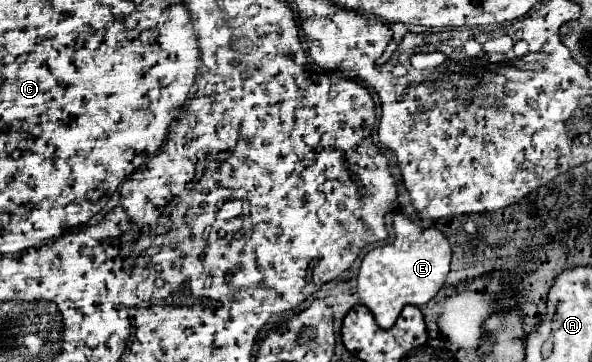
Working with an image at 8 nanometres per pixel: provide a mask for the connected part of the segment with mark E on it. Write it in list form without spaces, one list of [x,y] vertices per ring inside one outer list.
[[[394,215],[394,241],[384,247],[374,247],[362,259],[358,271],[358,297],[374,313],[376,323],[384,329],[392,327],[404,305],[428,303],[444,285],[450,269],[450,243],[440,229],[424,229],[408,221],[404,215]]]

